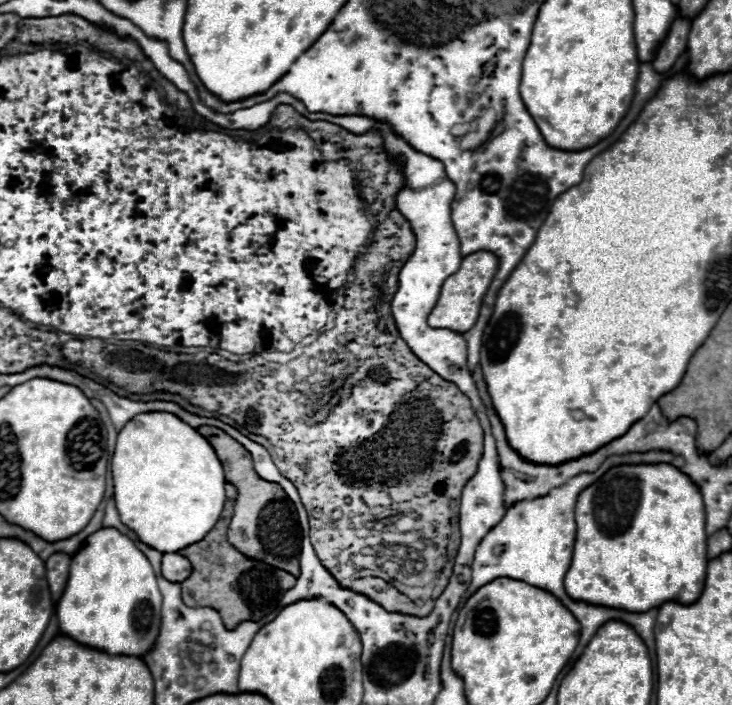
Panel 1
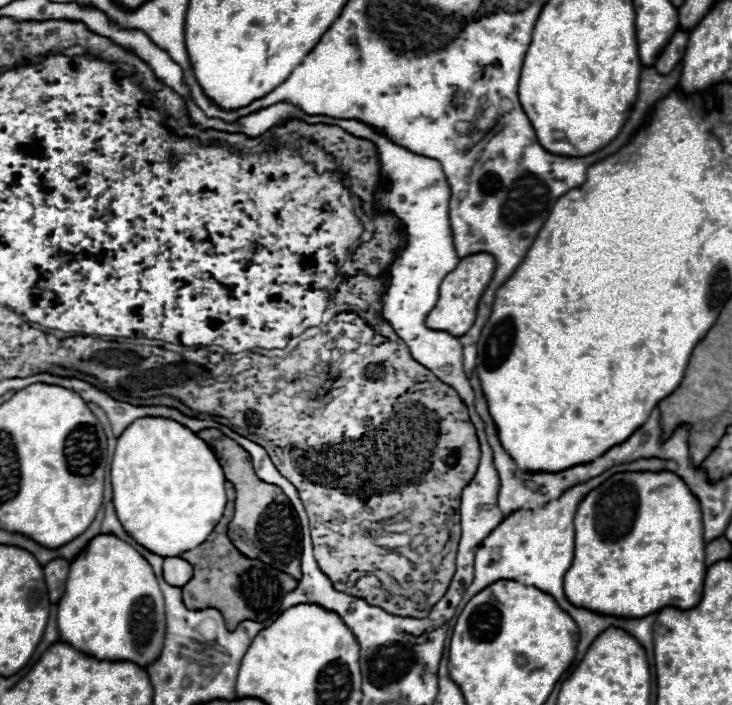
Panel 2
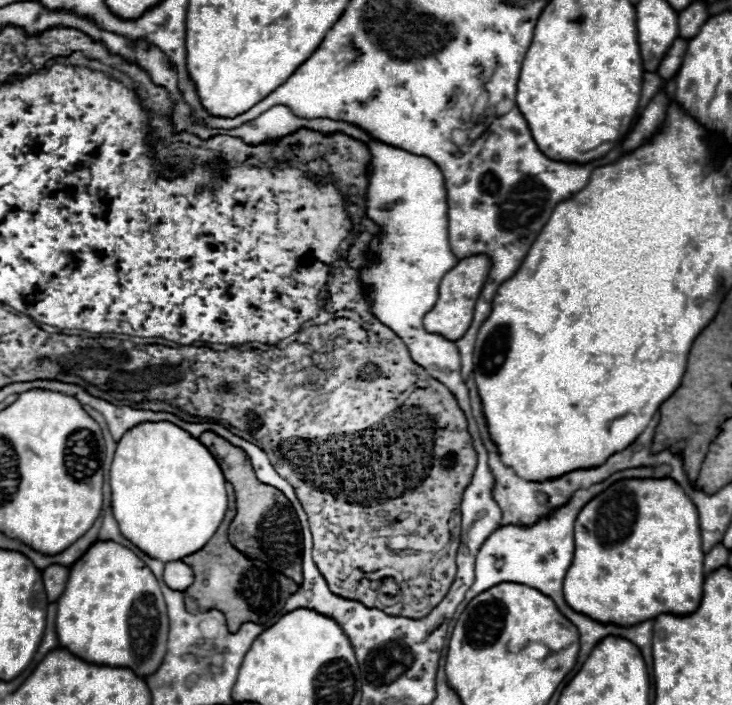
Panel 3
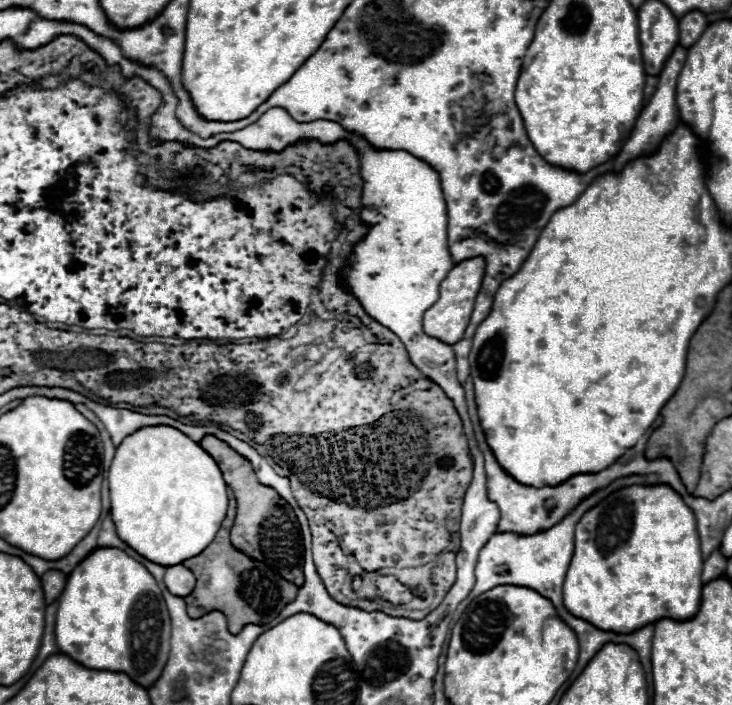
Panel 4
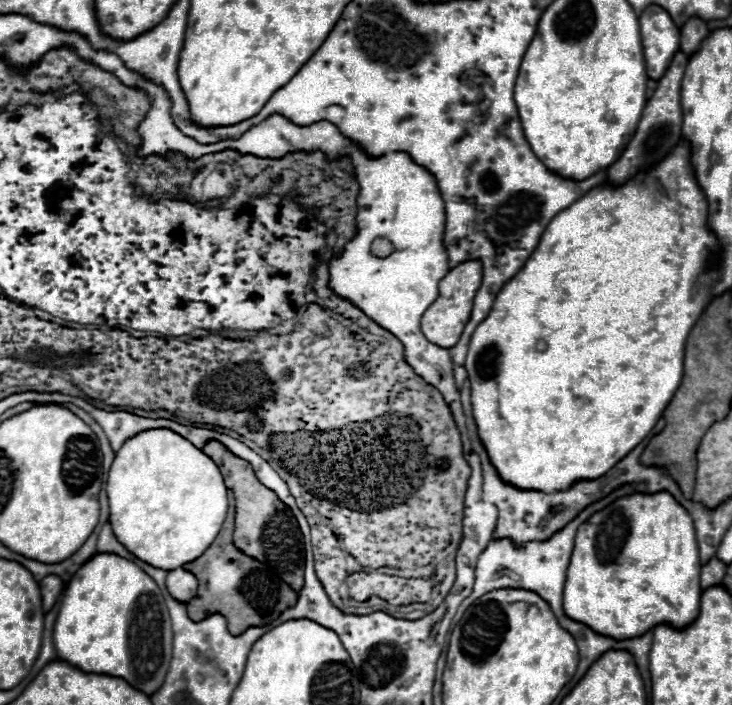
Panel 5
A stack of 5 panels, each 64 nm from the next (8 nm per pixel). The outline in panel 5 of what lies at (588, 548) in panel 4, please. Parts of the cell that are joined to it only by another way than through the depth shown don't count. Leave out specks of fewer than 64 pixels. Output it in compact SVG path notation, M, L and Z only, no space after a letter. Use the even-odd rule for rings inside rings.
M664 490L656 494L628 494L580 524L564 584L564 610L568 616L592 624L598 632L608 632L608 636L640 636L640 632L648 632L648 628L658 624L684 628L698 616L702 594L700 568L692 516L684 512L674 496Z

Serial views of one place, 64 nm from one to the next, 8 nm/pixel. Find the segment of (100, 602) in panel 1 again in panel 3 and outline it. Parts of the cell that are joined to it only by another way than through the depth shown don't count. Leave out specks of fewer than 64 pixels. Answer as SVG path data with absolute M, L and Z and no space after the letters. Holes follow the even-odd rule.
M96 540L96 544L92 544L92 548L88 548L88 552L84 552L84 556L70 568L68 584L58 600L56 634L62 648L68 648L86 662L130 666L138 676L146 678L162 664L168 642L168 614L158 580L150 568L126 546L112 540Z

